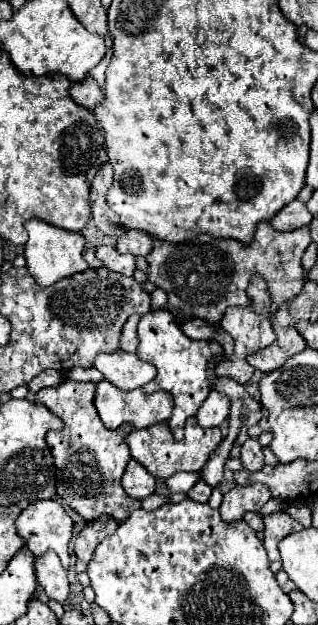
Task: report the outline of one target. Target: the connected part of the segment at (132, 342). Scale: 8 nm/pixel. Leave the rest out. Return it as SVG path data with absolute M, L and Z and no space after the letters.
M130 316L124 324L124 332L122 332L122 338L120 338L120 348L124 352L136 352L138 350L138 334L136 334L136 326L138 326L138 320L140 316Z

